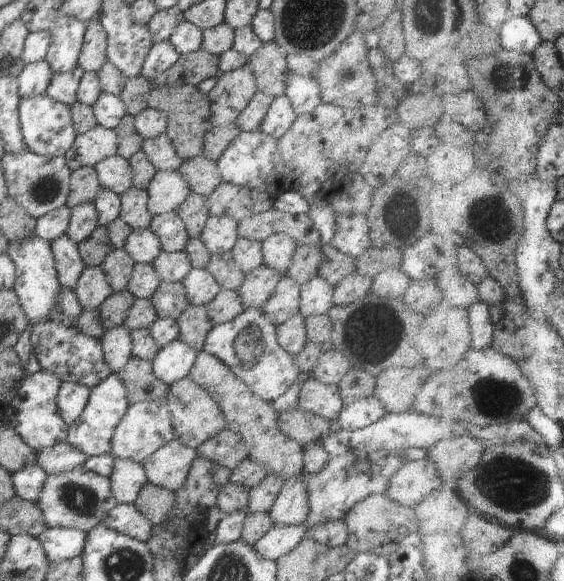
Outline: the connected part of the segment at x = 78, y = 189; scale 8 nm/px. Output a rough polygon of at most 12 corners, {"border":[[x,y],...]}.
{"border":[[94,167],[70,173],[66,205],[93,204],[102,185]]}

